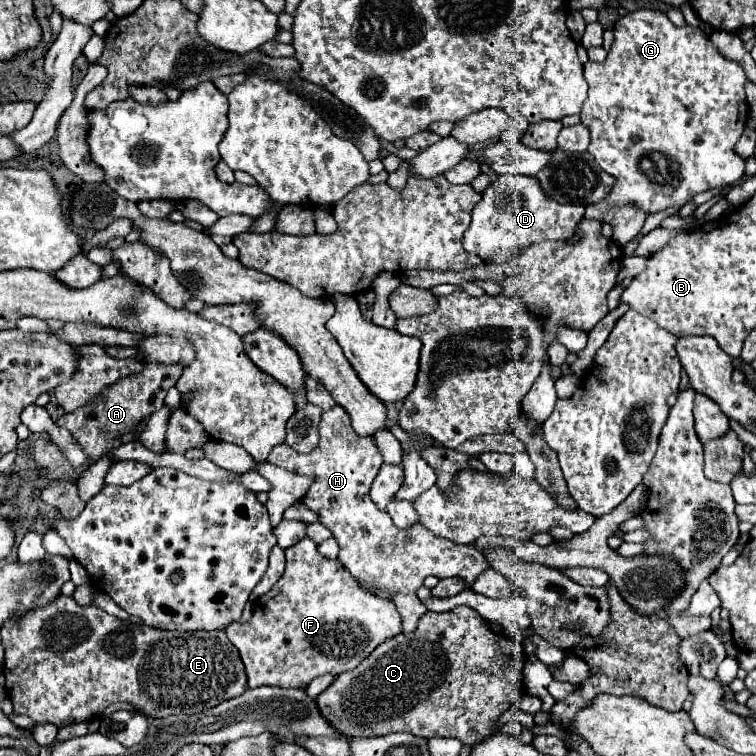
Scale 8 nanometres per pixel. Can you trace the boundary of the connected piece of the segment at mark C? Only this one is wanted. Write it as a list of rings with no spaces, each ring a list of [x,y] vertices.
[[[457,606],[449,612],[427,612],[419,628],[411,634],[399,634],[379,644],[357,668],[343,672],[317,696],[317,708],[333,728],[349,738],[385,736],[391,732],[409,732],[415,736],[449,736],[465,744],[481,742],[493,732],[497,718],[523,696],[523,668],[527,654],[515,638],[493,632],[477,610]]]

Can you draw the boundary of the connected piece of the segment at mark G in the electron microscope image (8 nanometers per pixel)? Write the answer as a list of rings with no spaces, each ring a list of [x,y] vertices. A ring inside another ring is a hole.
[[[635,10],[631,14],[625,14],[623,18],[619,18],[613,26],[615,30],[615,42],[611,52],[607,54],[605,62],[597,64],[597,62],[587,62],[585,64],[585,80],[589,84],[589,96],[583,104],[583,112],[581,112],[581,122],[591,130],[591,144],[589,144],[589,152],[595,158],[595,162],[601,166],[601,170],[605,170],[607,174],[611,174],[615,178],[615,184],[607,196],[609,204],[613,206],[627,206],[633,204],[635,208],[647,212],[647,214],[655,214],[661,212],[665,208],[671,206],[683,206],[687,202],[693,200],[695,194],[705,192],[709,188],[717,188],[717,186],[725,186],[725,184],[733,184],[743,176],[745,170],[745,160],[739,158],[733,152],[733,146],[737,144],[737,140],[741,138],[743,130],[745,130],[745,122],[747,122],[747,100],[745,100],[745,72],[743,68],[735,62],[725,58],[709,40],[709,36],[705,36],[699,28],[695,26],[675,26],[663,12],[653,12],[653,10]],[[649,158],[651,160],[651,172],[643,172],[641,170],[641,160]]]

